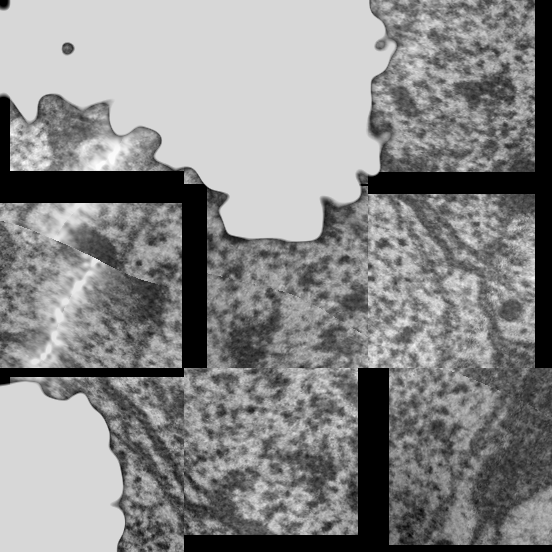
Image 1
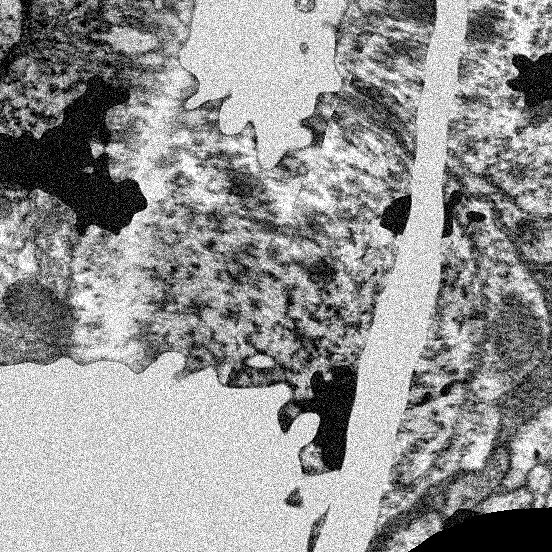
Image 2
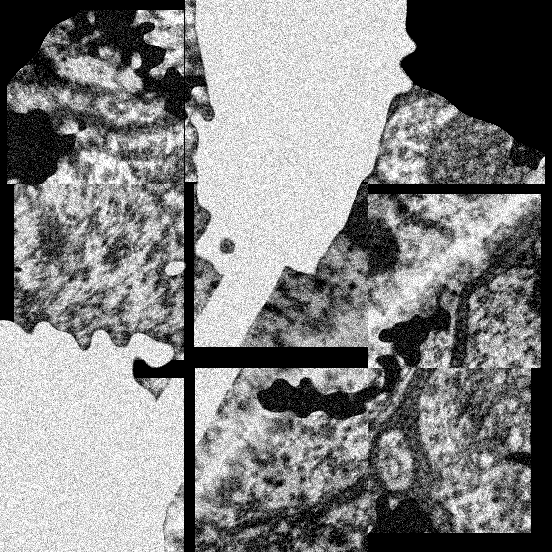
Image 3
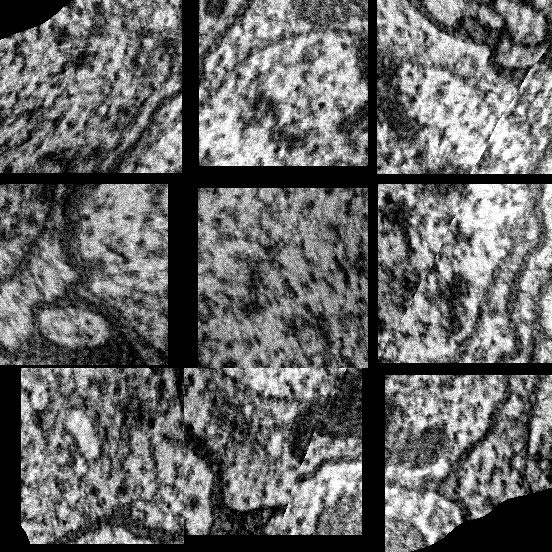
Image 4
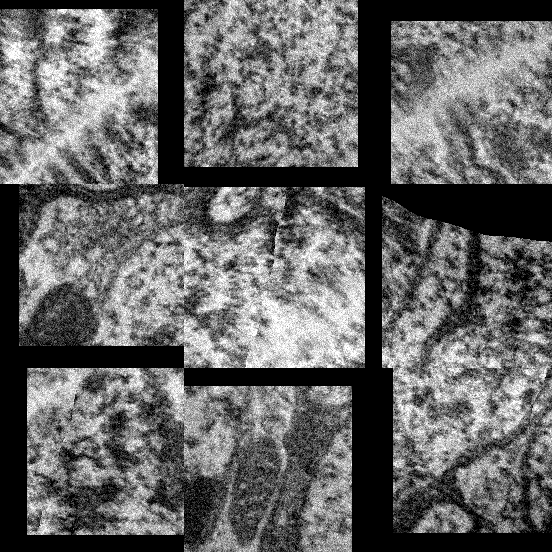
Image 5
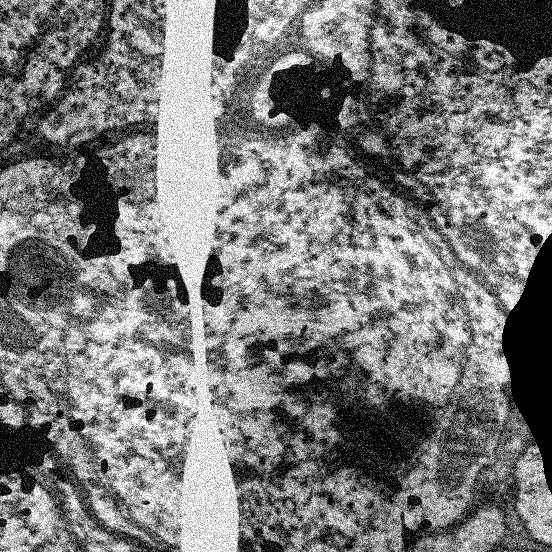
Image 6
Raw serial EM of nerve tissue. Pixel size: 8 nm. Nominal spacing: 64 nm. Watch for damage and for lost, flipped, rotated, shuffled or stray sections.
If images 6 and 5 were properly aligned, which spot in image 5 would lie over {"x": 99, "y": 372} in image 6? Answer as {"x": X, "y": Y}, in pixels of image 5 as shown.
{"x": 74, "y": 101}

